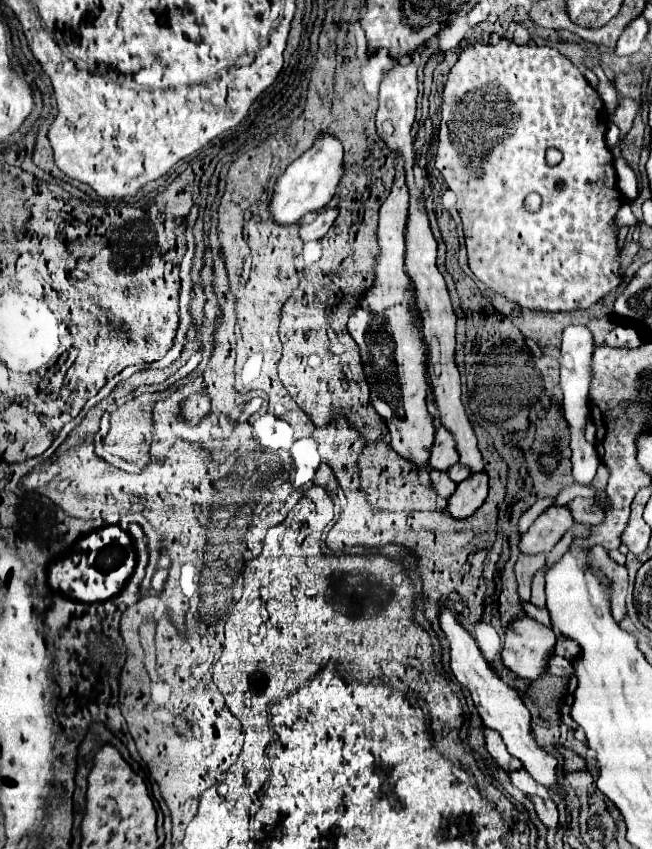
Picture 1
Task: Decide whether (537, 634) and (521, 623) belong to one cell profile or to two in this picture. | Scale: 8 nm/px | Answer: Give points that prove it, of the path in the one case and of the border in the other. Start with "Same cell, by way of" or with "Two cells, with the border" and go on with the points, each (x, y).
Same cell, by way of (529, 631)

